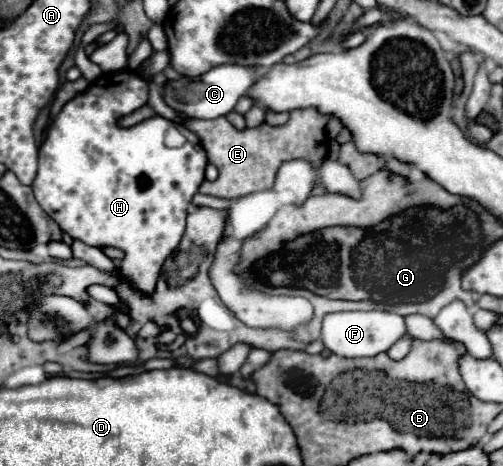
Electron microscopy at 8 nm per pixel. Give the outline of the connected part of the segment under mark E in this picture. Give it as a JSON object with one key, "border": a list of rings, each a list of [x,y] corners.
{"border":[[[313,107],[307,109],[295,109],[291,111],[291,119],[281,127],[271,127],[267,123],[255,127],[237,131],[225,117],[201,121],[201,119],[187,119],[187,127],[193,129],[209,157],[209,163],[213,163],[219,169],[217,181],[205,181],[201,185],[201,193],[215,195],[215,197],[241,197],[255,191],[271,189],[275,181],[275,173],[283,161],[291,159],[309,159],[313,163],[321,163],[323,153],[323,137],[325,137],[325,125],[331,119],[331,115],[323,115]]]}

